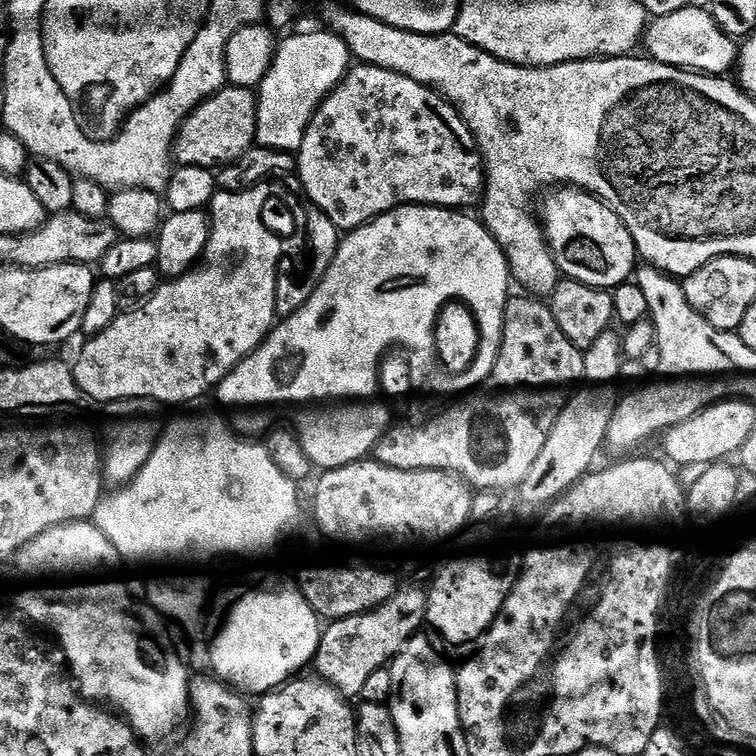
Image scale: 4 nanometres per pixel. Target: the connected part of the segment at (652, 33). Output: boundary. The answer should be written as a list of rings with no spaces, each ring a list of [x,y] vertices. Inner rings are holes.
[[[687,8],[686,10],[678,10],[674,14],[655,17],[647,25],[642,37],[642,44],[643,47],[648,47],[647,55],[660,64],[669,64],[675,68],[683,68],[709,76],[723,77],[728,72],[731,73],[738,59],[737,41],[721,30],[716,19],[712,17],[711,11],[702,8]]]

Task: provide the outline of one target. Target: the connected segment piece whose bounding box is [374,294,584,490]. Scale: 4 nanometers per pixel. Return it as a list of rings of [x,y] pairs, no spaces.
[[[528,294],[519,295],[513,295],[504,306],[503,328],[494,352],[495,360],[479,387],[461,395],[455,402],[428,418],[433,420],[417,428],[412,422],[389,427],[374,449],[374,459],[379,464],[398,470],[437,468],[440,472],[459,476],[476,490],[515,489],[524,481],[534,458],[538,458],[542,446],[546,446],[552,423],[556,421],[556,415],[564,407],[569,395],[568,387],[583,377],[584,352],[576,348],[574,342],[562,334],[562,330],[558,330],[552,309],[543,299]]]

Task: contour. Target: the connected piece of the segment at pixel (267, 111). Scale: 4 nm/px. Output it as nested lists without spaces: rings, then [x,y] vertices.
[[[327,30],[295,35],[281,46],[279,43],[271,68],[257,91],[257,145],[287,153],[299,151],[317,106],[340,84],[352,64],[351,52],[340,36]]]

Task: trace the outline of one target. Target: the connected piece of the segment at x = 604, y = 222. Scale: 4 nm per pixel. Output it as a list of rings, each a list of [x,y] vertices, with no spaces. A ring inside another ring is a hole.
[[[560,186],[548,194],[544,200],[542,227],[561,273],[567,279],[605,290],[629,283],[638,264],[636,243],[614,209],[600,197],[575,186]]]

